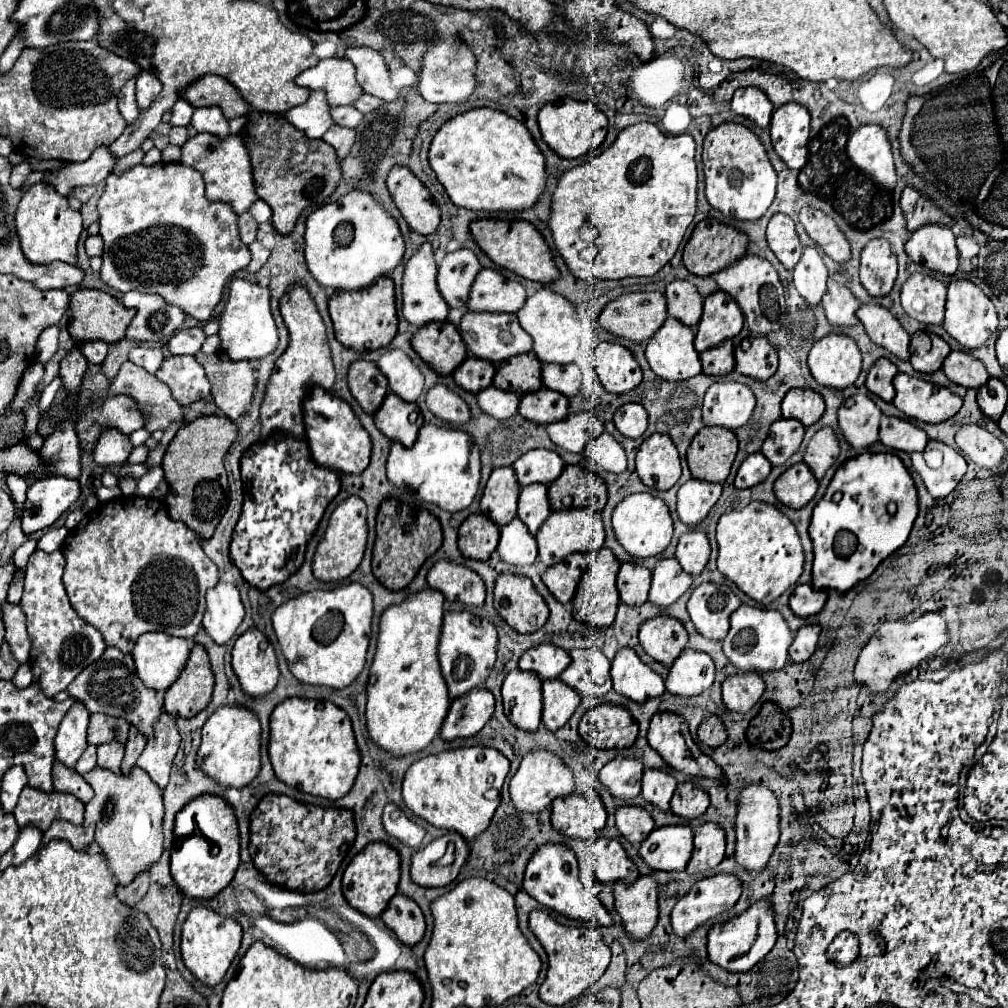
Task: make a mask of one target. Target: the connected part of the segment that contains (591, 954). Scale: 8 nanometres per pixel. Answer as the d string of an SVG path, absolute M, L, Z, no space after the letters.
M531 911L529 915L529 929L539 939L543 949L549 957L549 969L547 977L541 983L539 997L543 1003L553 1007L563 1007L569 1001L577 999L585 989L589 989L597 979L605 973L611 951L605 945L603 937L597 929L591 927L565 927L557 921L553 921L545 911Z

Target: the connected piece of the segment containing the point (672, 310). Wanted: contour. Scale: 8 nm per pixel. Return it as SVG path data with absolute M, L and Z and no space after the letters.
M673 281L665 289L667 313L687 327L695 327L701 319L703 299L689 281Z

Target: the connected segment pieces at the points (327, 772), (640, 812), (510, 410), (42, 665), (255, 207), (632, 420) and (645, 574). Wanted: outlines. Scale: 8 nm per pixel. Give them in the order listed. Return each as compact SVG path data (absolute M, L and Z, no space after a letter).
M287 699L287 703L275 707L271 713L269 759L275 777L287 787L299 787L303 793L323 799L341 799L347 795L361 765L345 711L333 703L313 699Z
M623 805L617 809L617 829L627 841L641 843L643 839L647 839L647 835L653 831L653 827L655 827L655 823L653 823L651 815L641 807Z
M487 387L481 393L477 393L477 401L481 411L495 419L509 419L511 415L517 413L519 407L519 395L505 393L495 387Z
M37 549L27 563L27 575L25 575L25 591L21 599L21 607L27 615L27 631L31 637L31 671L33 681L41 687L45 697L53 699L59 691L65 691L69 683L99 655L105 651L105 643L101 633L91 627L87 621L83 621L75 609L71 607L61 575L63 575L63 553L53 551L45 553Z
M265 201L253 203L251 209L249 209L249 213L253 215L253 219L255 219L257 223L267 223L267 221L271 221L271 207L269 207Z
M627 403L615 411L613 423L627 439L639 439L647 429L647 413L639 403Z
M623 563L617 573L617 591L621 603L629 607L639 607L647 601L647 591L651 585L651 571L633 563Z

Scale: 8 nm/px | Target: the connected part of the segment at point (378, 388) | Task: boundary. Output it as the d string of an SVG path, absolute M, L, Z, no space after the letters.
M357 361L349 369L349 389L365 413L375 415L387 395L387 379L371 361Z

